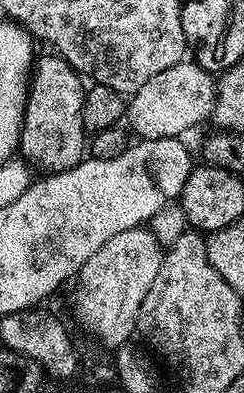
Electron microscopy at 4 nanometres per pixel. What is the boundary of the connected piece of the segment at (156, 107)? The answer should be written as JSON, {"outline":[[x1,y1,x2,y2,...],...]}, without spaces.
{"outline":[[184,58,139,87,128,99,123,120,126,127,141,140,180,137,212,115,215,98,216,81,212,74,195,60]]}

